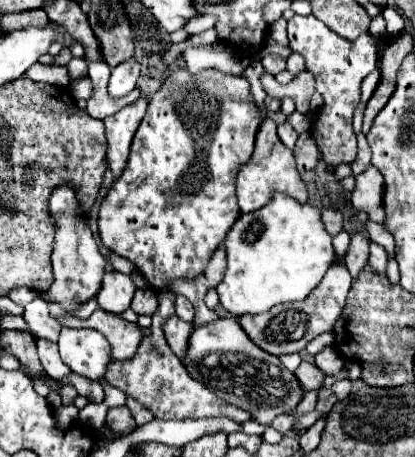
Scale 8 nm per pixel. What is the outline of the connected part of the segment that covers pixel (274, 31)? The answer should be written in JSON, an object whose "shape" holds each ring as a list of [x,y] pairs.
{"shape":[[[279,19],[279,21],[275,21],[271,27],[269,27],[269,35],[277,41],[277,43],[281,43],[281,45],[287,45],[289,41],[287,41],[287,19]]]}

